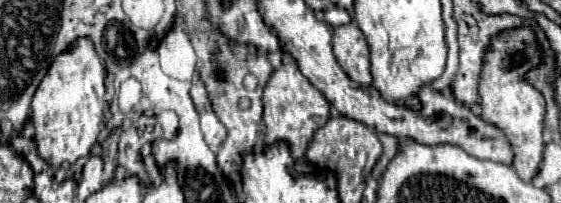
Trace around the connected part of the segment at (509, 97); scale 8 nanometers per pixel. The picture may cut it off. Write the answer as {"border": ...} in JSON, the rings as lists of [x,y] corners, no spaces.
{"border":[[[521,26],[517,30],[501,32],[491,50],[485,56],[485,66],[481,72],[479,96],[481,96],[481,118],[507,136],[513,150],[513,168],[521,180],[531,182],[539,170],[543,160],[543,118],[545,118],[545,100],[543,96],[523,80],[523,74],[541,62],[539,44],[529,26]]]}

